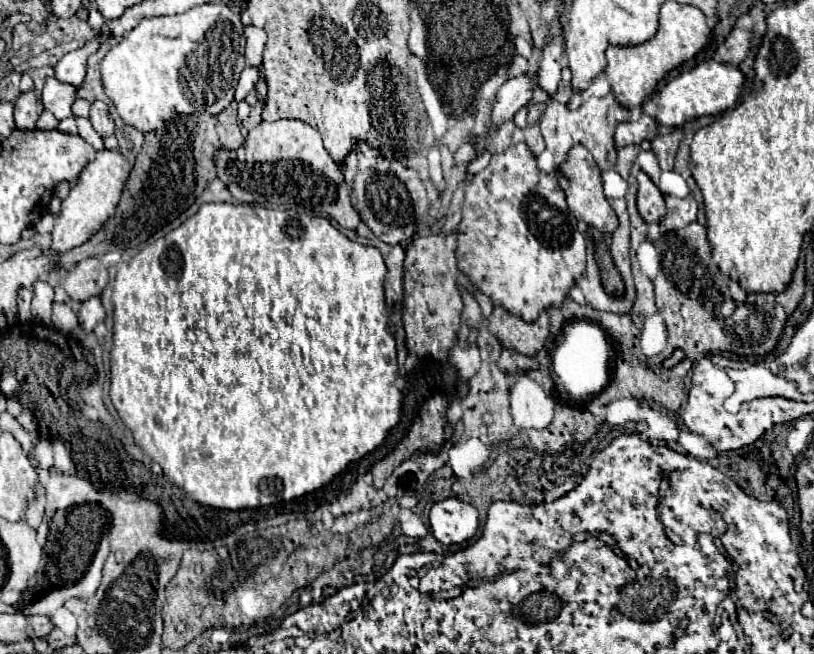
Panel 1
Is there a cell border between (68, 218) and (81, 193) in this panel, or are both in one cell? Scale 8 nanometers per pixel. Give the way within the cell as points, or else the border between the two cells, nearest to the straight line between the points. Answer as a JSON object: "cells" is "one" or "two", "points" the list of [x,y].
{"cells":"one","points":[[75,206]]}

